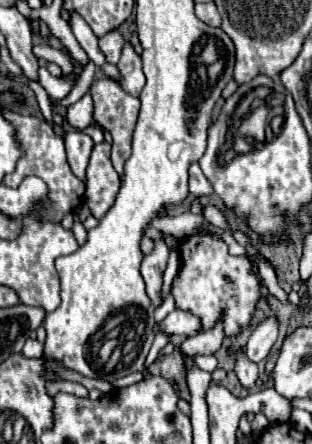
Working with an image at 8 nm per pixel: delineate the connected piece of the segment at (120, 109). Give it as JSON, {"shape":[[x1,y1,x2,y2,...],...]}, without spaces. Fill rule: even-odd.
{"shape":[[111,78,95,80,89,92,95,102,95,120,113,136,113,166,123,174,123,164,131,154,131,132,139,116,139,98,123,92]]}

